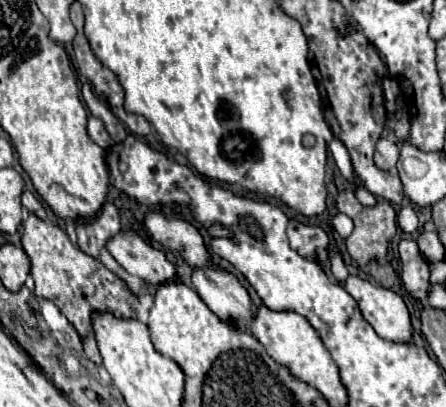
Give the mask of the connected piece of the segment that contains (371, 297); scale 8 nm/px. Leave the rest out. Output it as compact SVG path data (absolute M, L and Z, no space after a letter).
M349 276L345 290L355 298L363 318L381 338L411 342L411 318L401 296L359 276Z

